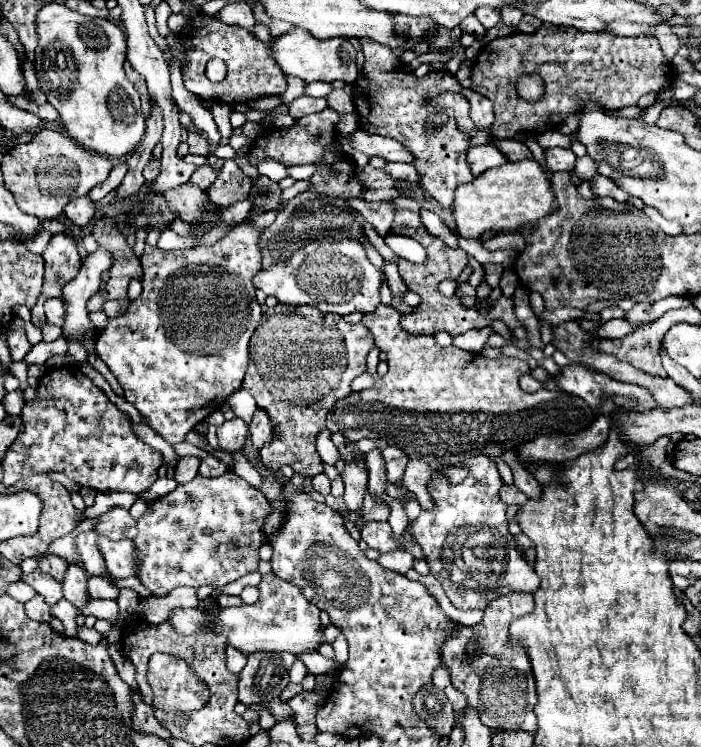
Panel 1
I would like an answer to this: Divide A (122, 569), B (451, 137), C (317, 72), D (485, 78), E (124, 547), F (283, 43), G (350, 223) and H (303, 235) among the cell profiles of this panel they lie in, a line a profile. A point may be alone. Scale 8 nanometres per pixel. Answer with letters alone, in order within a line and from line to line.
A E
B
C F
D
G H

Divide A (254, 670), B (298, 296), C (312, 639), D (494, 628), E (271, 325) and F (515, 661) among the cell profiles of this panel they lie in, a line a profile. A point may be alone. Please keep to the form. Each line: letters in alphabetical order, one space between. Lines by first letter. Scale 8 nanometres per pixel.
A
B
C
D F
E

